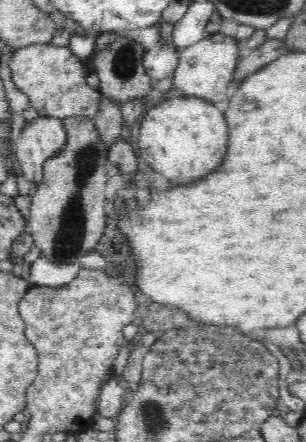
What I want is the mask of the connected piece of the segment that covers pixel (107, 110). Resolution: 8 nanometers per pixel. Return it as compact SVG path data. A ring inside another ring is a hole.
M105 95L100 96L100 102L101 110L93 118L93 121L95 121L95 128L100 133L101 139L109 151L111 146L117 144L117 140L122 137L122 104L105 97Z

